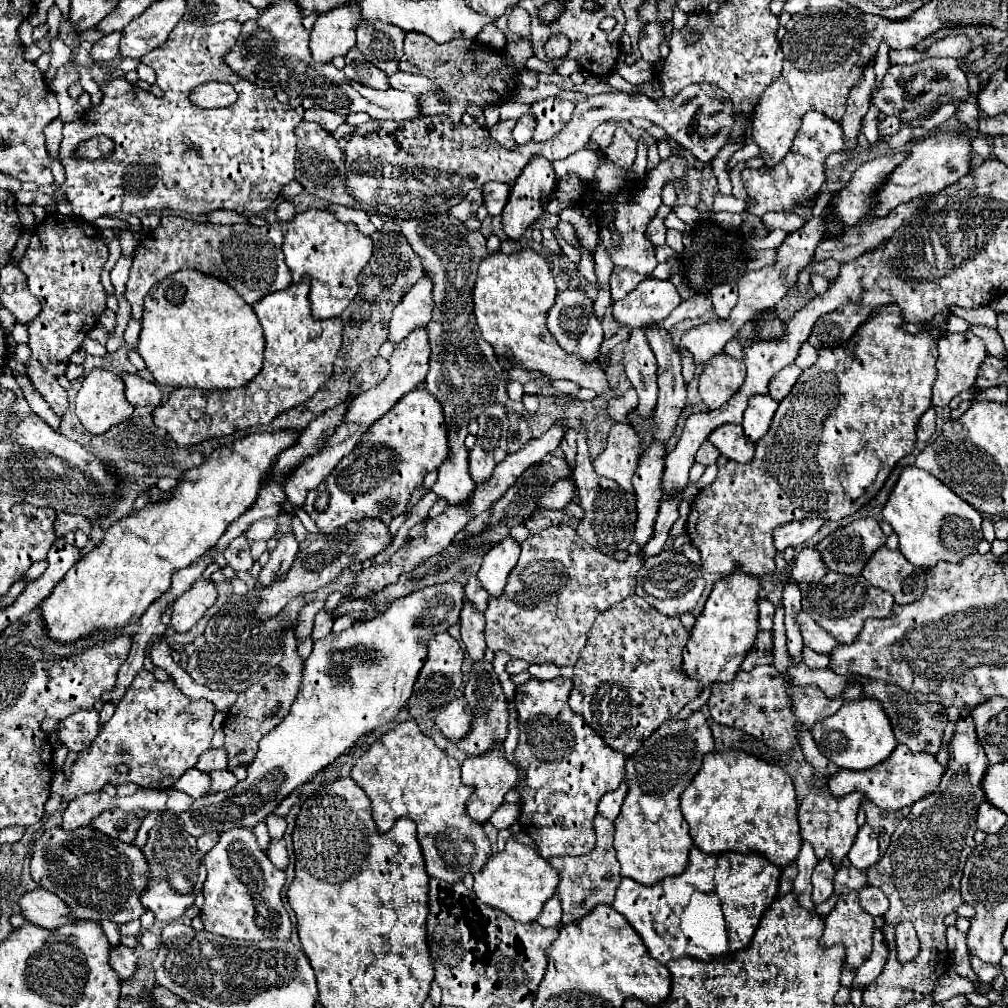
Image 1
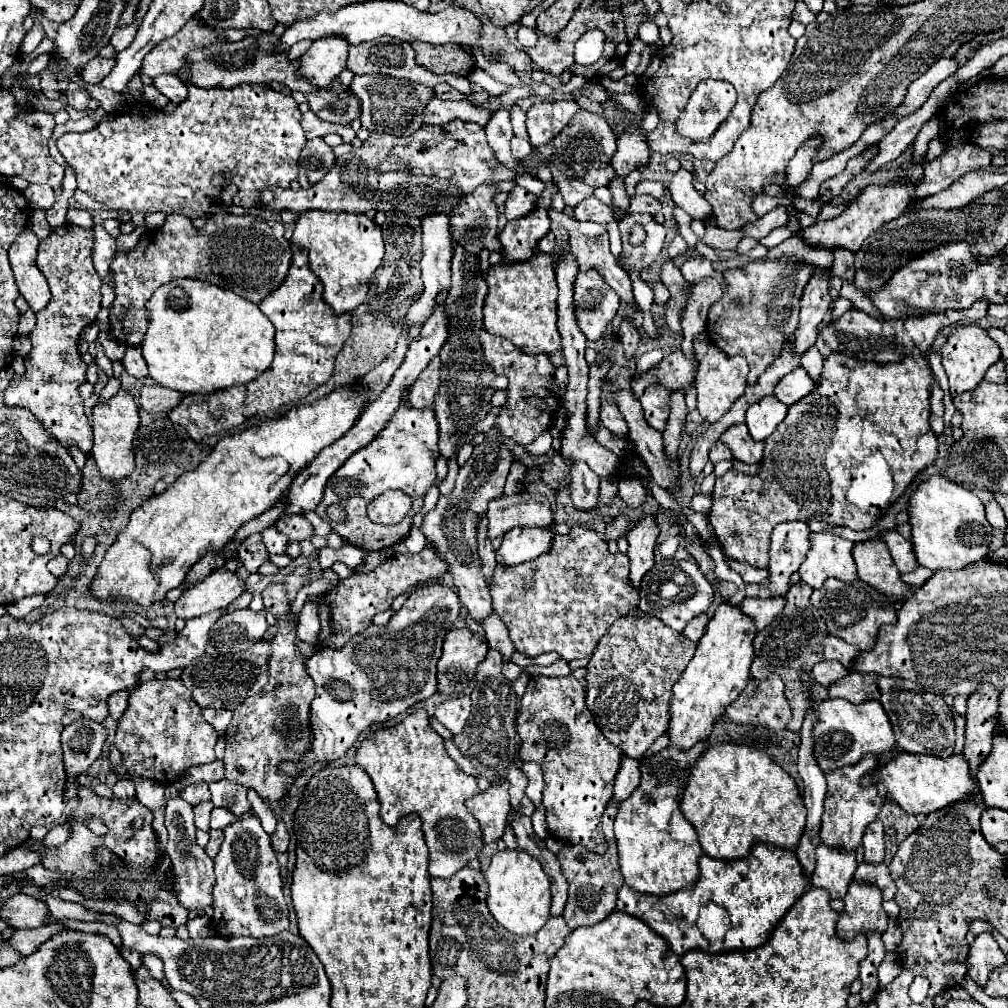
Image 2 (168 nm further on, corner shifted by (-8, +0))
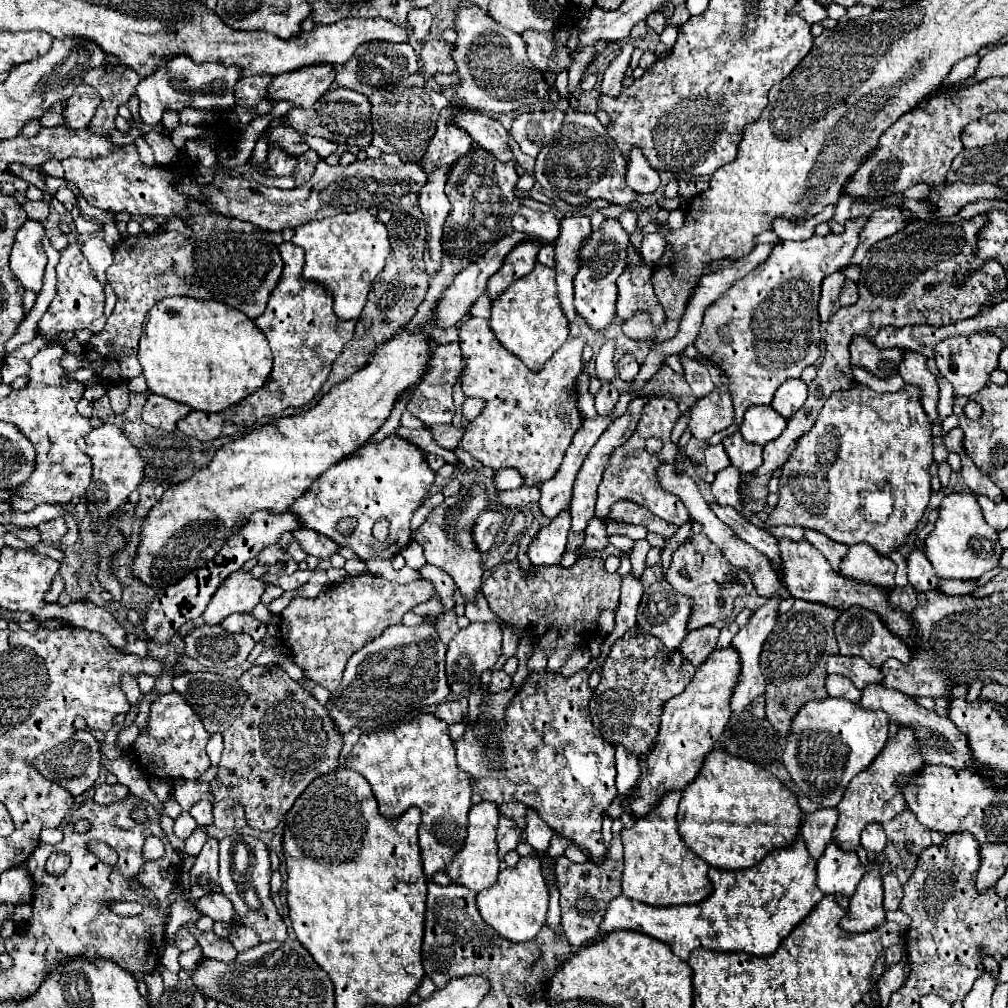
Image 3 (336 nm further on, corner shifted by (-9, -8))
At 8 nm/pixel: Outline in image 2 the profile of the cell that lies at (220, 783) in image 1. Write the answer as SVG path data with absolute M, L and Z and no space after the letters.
M219 780L215 784L209 784L211 790L211 802L219 808L231 810L237 818L251 814L251 802L247 800L247 788L229 782L229 780Z

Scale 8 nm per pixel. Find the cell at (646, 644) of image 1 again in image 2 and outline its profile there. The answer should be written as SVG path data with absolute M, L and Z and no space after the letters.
M633 608L627 616L613 622L613 626L599 640L593 658L587 666L587 708L595 718L595 724L603 732L603 736L619 746L623 754L631 758L641 758L645 750L667 730L669 722L669 700L671 688L691 662L695 654L695 642L687 640L681 632L667 628L659 618L653 618L637 608Z

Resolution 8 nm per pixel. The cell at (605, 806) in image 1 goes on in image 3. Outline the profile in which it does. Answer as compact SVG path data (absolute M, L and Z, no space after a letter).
M616 746L616 770L618 770L618 776L616 776L618 794L628 796L632 788L636 788L638 778L640 778L638 758L632 758L628 750L624 750L622 746Z

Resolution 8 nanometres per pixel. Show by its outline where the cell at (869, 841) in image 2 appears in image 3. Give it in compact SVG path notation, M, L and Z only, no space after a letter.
M868 824L862 832L862 846L866 848L868 852L868 860L876 860L884 846L886 846L886 834L882 830L880 824Z

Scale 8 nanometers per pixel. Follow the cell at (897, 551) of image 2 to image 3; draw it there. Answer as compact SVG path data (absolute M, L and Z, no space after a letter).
M912 548L908 558L906 558L906 566L908 566L908 582L918 590L918 592L926 592L938 586L938 578L932 572L932 566L928 562L928 558L924 558L924 552L920 548Z

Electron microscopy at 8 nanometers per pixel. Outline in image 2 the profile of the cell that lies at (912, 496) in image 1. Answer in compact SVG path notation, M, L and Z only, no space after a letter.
M931 476L919 486L911 498L911 526L915 556L921 566L937 570L961 570L963 566L983 560L991 544L991 524L985 518L985 508L975 492L955 484L943 476Z

